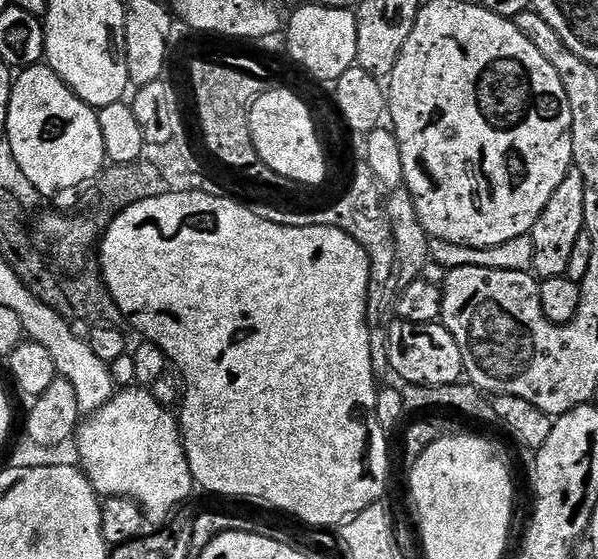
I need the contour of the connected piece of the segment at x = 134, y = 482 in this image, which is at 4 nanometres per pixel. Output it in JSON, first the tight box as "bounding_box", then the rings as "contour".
{"bounding_box":[75,387,195,525],"contour":[[[126,387],[114,393],[111,401],[80,423],[75,441],[81,458],[81,468],[89,476],[89,482],[98,497],[132,499],[140,504],[150,525],[163,523],[175,506],[183,503],[192,490],[195,490],[190,462],[182,443],[180,421],[168,407],[155,400],[150,389]]]}

